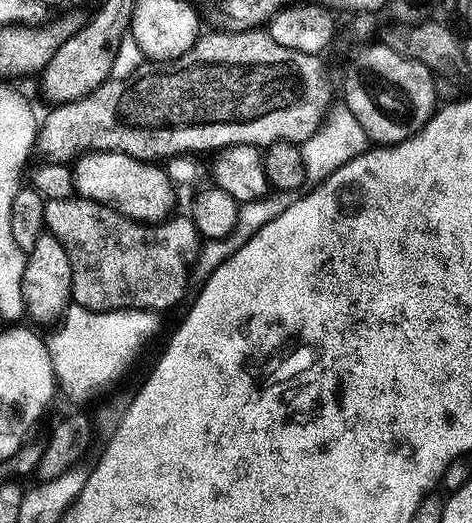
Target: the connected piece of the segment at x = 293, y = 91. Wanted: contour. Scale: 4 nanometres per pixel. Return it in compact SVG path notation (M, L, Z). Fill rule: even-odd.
M262 28L221 33L203 33L196 40L194 47L188 52L184 52L184 56L180 56L176 60L157 64L143 64L136 68L134 74L127 76L127 78L111 77L102 86L98 86L92 93L80 100L55 105L51 109L54 111L47 118L43 117L41 119L36 139L37 153L42 153L46 162L60 162L63 164L73 163L79 156L99 150L115 150L121 154L131 154L134 158L143 160L153 159L153 154L159 154L163 160L169 160L194 152L190 150L217 152L223 150L226 146L257 146L265 148L273 144L273 142L300 144L304 140L308 140L308 136L312 136L316 132L316 128L322 125L326 112L332 105L330 78L326 75L326 66L322 63L323 59L316 54L292 52L292 48L284 48L280 44L276 44L276 40L272 40L270 33Z

